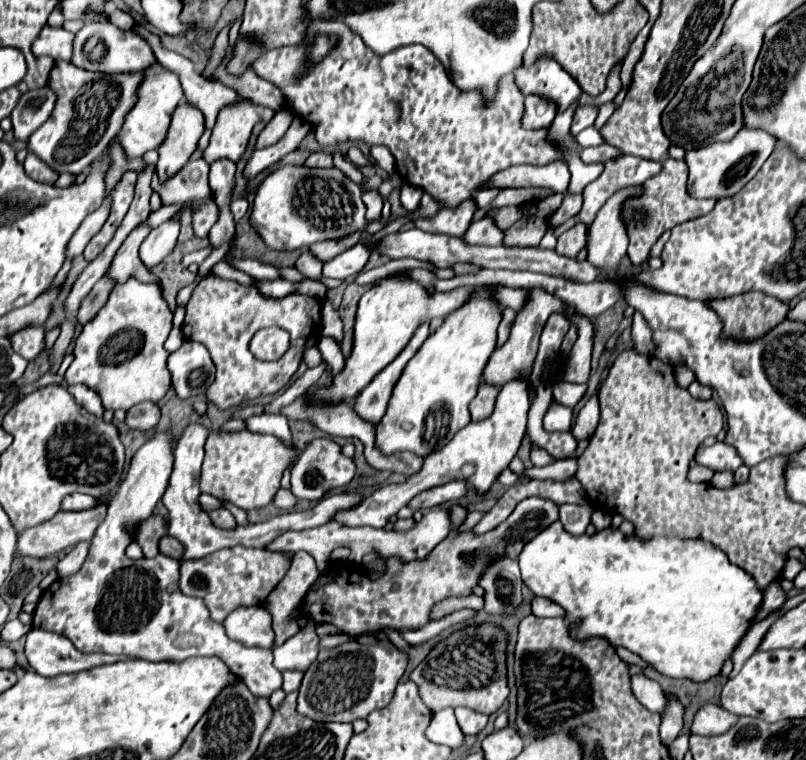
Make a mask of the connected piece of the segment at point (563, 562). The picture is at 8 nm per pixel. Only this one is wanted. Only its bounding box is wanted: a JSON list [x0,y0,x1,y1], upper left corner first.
[520,520,762,682]

